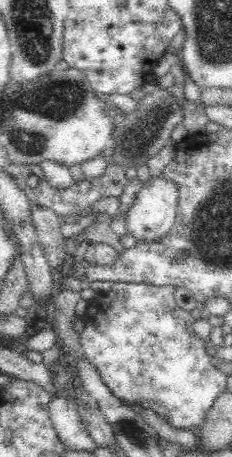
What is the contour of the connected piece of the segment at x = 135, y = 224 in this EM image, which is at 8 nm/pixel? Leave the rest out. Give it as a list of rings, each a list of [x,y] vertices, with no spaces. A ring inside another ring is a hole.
[[[153,177],[143,184],[126,215],[126,231],[140,241],[157,241],[175,223],[179,187],[172,179]]]

